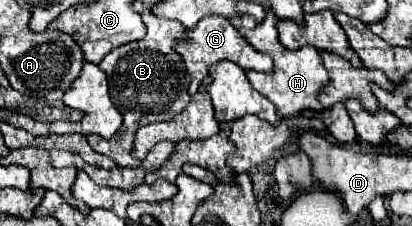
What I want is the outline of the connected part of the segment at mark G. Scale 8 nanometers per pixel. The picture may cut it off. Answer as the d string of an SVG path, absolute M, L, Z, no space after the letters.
M218 17L202 19L202 23L198 23L198 27L194 31L186 31L186 39L190 39L190 43L178 43L176 51L182 53L182 57L186 61L186 67L190 71L190 75L192 75L192 81L190 81L190 87L188 87L190 95L196 95L202 79L210 73L210 67L220 63L220 61L232 61L232 63L240 65L242 69L246 69L246 71L272 73L272 69L274 69L272 59L268 55L262 55L262 53L254 51L242 39L242 35L238 35L236 27L228 19L218 19Z

